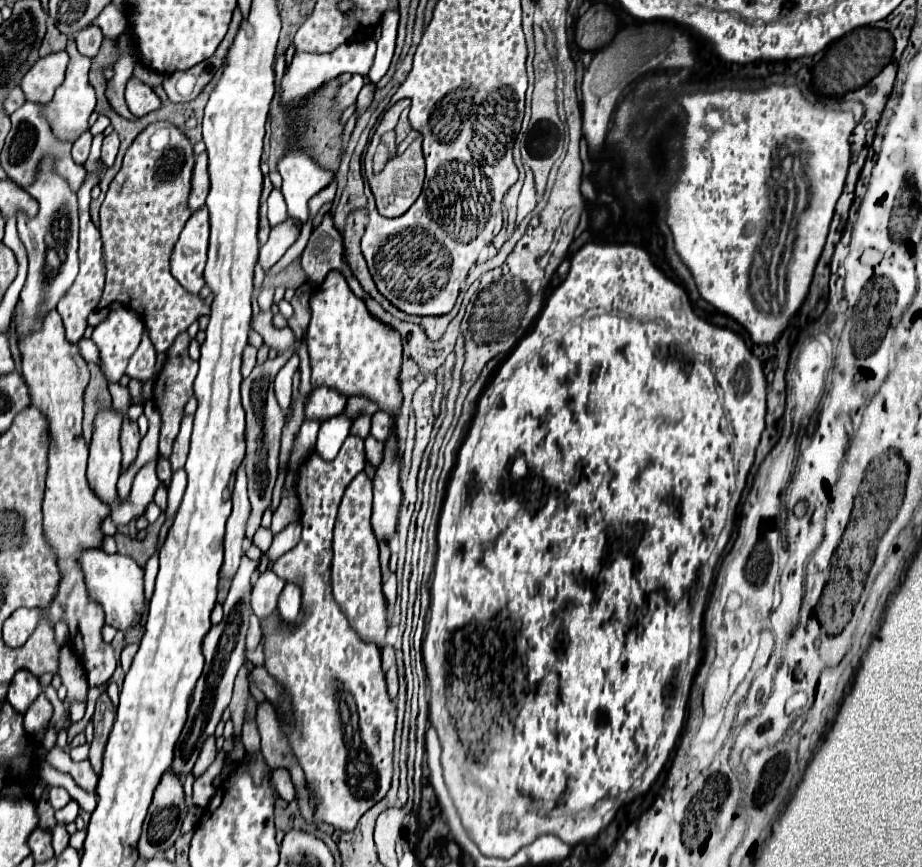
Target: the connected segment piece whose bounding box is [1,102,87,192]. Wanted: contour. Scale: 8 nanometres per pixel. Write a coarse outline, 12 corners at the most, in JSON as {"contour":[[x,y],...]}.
{"contour":[[39,106],[11,114],[1,166],[17,184],[55,158],[57,174],[77,192],[87,178],[69,142],[53,138]]}

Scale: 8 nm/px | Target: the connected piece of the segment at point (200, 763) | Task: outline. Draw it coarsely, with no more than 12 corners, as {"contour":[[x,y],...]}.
{"contour":[[211,736],[199,753],[193,774],[205,772],[215,756],[215,736]]}

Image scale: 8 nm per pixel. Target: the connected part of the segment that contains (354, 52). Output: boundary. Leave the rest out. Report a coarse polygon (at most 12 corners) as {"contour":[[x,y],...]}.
{"contour":[[375,42],[295,54],[281,88],[297,106],[341,72],[367,76]]}

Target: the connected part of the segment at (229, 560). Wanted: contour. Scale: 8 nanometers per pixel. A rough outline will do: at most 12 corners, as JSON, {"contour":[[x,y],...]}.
{"contour":[[245,468],[237,470],[225,534],[221,578],[233,578],[243,554],[249,498]]}

